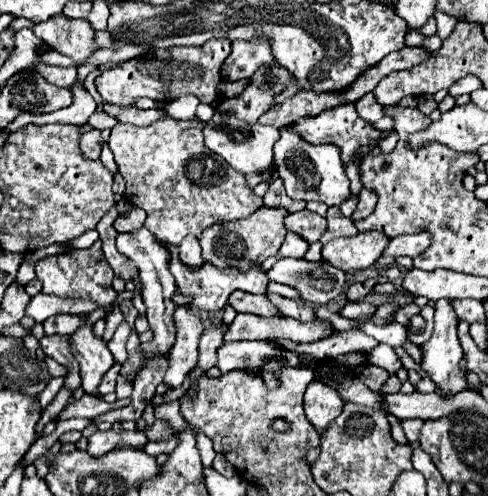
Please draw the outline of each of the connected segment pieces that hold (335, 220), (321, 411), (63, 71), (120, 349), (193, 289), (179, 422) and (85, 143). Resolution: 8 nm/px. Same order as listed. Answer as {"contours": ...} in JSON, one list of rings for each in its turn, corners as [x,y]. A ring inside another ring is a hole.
{"contours":[[[[330,206],[328,208],[328,214],[326,214],[326,220],[328,220],[328,230],[322,234],[320,242],[326,244],[328,240],[334,240],[334,238],[340,238],[340,236],[356,236],[358,230],[354,226],[354,222],[350,218],[346,218],[338,206]]],[[[312,380],[312,384],[308,384],[304,394],[304,410],[308,420],[320,432],[324,432],[330,426],[330,422],[340,416],[342,406],[342,396],[322,380]]],[[[36,62],[34,68],[54,86],[60,86],[60,88],[74,88],[76,82],[78,82],[78,74],[76,74],[76,68],[70,66],[70,68],[54,68],[54,66],[46,66],[46,64],[40,64]]],[[[122,322],[122,324],[116,328],[114,338],[108,342],[108,350],[112,352],[112,356],[114,356],[114,360],[116,360],[118,364],[124,364],[124,362],[126,362],[126,340],[128,340],[130,332],[132,332],[132,330],[130,330],[128,322]]],[[[164,244],[164,246],[170,250],[170,272],[176,278],[176,286],[178,286],[180,294],[192,298],[192,302],[188,304],[190,310],[206,310],[206,312],[222,310],[228,302],[228,296],[234,290],[244,290],[244,292],[250,292],[250,294],[266,294],[268,274],[266,274],[266,270],[262,270],[260,264],[252,266],[246,272],[240,272],[238,268],[216,268],[208,262],[198,270],[190,270],[190,268],[184,268],[184,264],[180,264],[180,258],[176,256],[176,246],[174,244]]],[[[178,400],[176,402],[164,402],[164,404],[156,406],[154,414],[156,414],[156,418],[164,418],[164,420],[172,422],[174,432],[178,432],[180,428],[184,428],[184,424],[186,424],[186,420],[180,414],[180,402]]],[[[90,130],[86,134],[82,134],[80,138],[80,152],[84,158],[88,160],[98,160],[100,158],[100,132],[98,130]]]]}

